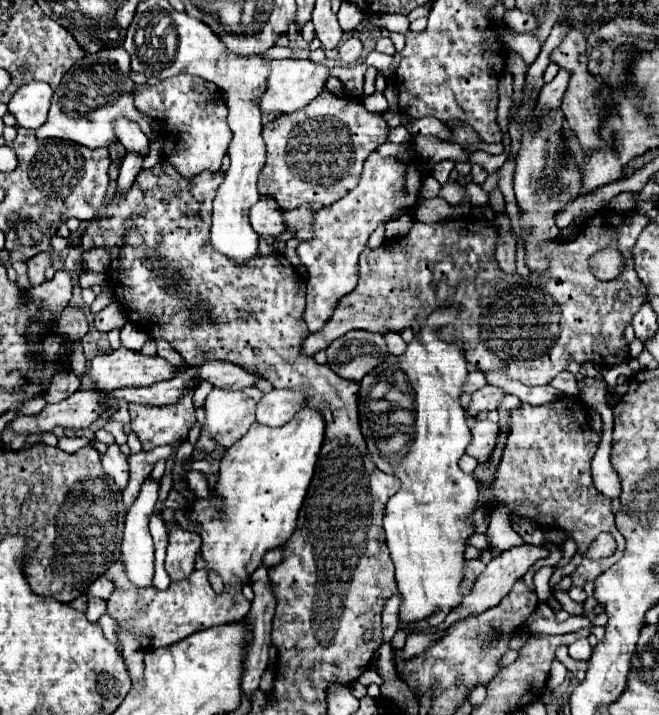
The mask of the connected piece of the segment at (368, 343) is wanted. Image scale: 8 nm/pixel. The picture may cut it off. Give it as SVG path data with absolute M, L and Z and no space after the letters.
M363 330L347 332L327 348L329 368L351 382L361 382L363 376L371 374L387 358L389 350L383 336Z

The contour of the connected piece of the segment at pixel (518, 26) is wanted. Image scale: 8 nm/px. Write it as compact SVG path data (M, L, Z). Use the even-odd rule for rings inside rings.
M517 8L507 12L505 22L507 22L507 26L511 26L511 30L515 30L515 32L535 32L537 26L539 26L539 22L537 22L535 16L525 14L525 12L517 10Z

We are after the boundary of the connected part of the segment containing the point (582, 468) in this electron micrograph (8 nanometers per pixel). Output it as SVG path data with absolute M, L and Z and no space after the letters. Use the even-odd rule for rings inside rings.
M561 396L541 406L519 402L519 408L515 408L509 418L509 438L491 486L493 498L487 502L481 500L479 508L499 508L505 504L511 518L529 518L543 528L553 526L571 532L571 538L577 542L583 558L591 542L601 532L613 534L617 540L617 550L613 556L597 562L585 558L585 562L581 562L581 566L571 574L575 586L593 582L623 556L625 540L615 528L611 500L593 486L591 460L601 442L601 434L591 430L589 410L577 396Z

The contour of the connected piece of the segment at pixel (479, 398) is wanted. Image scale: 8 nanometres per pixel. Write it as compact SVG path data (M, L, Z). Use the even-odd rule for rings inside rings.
M483 386L481 390L477 390L473 396L471 396L471 402L467 406L467 414L471 418L477 418L479 412L489 412L489 410L495 410L499 400L503 398L503 390L501 388L495 388L495 386Z

